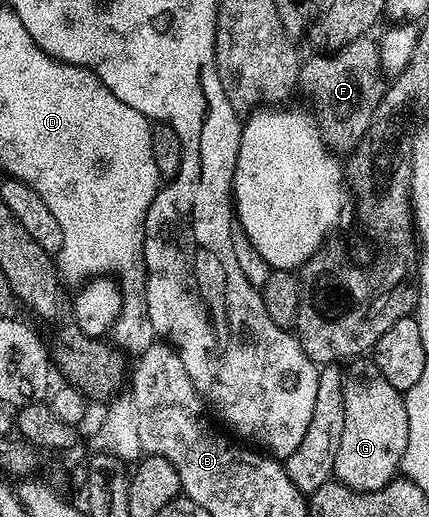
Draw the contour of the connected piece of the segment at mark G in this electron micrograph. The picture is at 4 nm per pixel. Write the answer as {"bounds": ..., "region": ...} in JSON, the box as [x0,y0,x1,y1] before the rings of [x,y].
{"bounds":[333,358,409,491],"region":[[[359,358],[346,365],[343,374],[343,393],[345,394],[345,430],[341,434],[341,446],[337,450],[335,471],[333,473],[334,479],[343,483],[347,487],[351,487],[355,491],[377,491],[380,488],[385,487],[389,481],[396,479],[397,473],[400,471],[403,463],[405,446],[409,442],[409,414],[405,410],[404,393],[399,392],[393,386],[389,386],[389,381],[385,379],[385,374],[381,374],[381,370],[377,370],[377,366],[367,358]]]}

